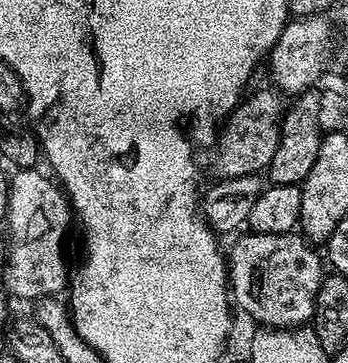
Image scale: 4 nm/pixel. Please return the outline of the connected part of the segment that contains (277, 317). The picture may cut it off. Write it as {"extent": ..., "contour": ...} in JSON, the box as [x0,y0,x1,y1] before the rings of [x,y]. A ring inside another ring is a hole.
{"extent":[227,232,325,329],"contour":[[[256,232],[244,233],[245,236],[241,237],[233,246],[229,248],[227,254],[227,265],[229,268],[230,277],[230,291],[234,300],[234,303],[239,304],[240,308],[247,314],[249,314],[256,322],[256,325],[270,328],[270,329],[294,329],[298,326],[306,325],[314,314],[314,308],[317,306],[317,294],[321,287],[322,280],[325,275],[325,264],[322,255],[317,251],[316,247],[309,242],[304,235],[297,232],[290,232],[288,234],[259,234]]]}

